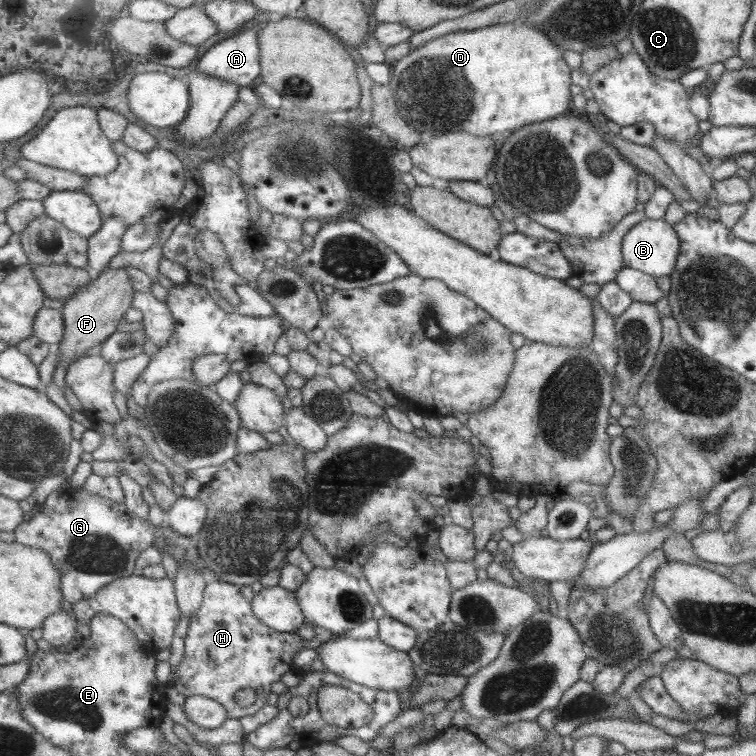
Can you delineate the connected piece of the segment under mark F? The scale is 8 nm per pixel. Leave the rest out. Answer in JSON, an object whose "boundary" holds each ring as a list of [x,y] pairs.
{"boundary":[[[111,268],[67,300],[62,310],[65,319],[65,336],[58,347],[54,348],[54,351],[58,351],[59,361],[78,359],[87,351],[92,355],[98,346],[117,333],[125,314],[132,307],[135,294],[136,289],[132,279],[129,278],[128,270]]]}

